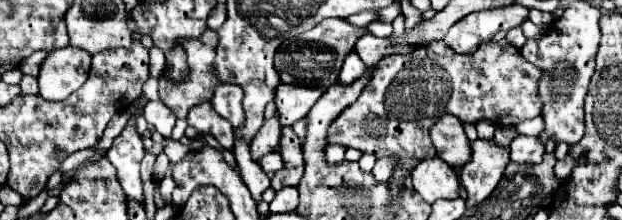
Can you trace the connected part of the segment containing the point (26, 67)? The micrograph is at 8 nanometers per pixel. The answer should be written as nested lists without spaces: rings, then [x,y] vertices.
[[[37,51],[37,53],[29,55],[29,59],[23,59],[21,65],[19,65],[21,73],[23,73],[23,75],[33,75],[33,77],[37,77],[39,67],[41,67],[41,63],[43,63],[45,57],[47,57],[47,51]]]

